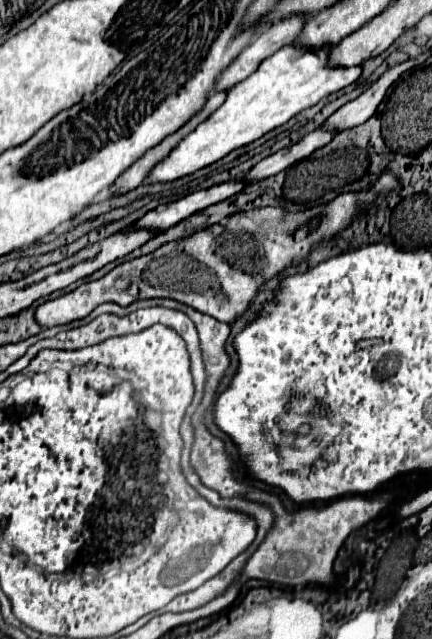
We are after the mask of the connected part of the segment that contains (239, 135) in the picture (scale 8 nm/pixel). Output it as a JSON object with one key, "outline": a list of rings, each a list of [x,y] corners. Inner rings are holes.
{"outline":[[[283,46],[273,56],[265,58],[257,72],[253,72],[243,82],[235,84],[225,102],[205,120],[201,122],[189,136],[185,136],[169,156],[165,156],[143,180],[143,184],[157,182],[173,182],[187,174],[193,174],[221,158],[229,152],[247,146],[267,134],[269,130],[285,124],[295,114],[305,108],[315,106],[321,98],[357,82],[361,76],[361,68],[327,68],[329,50],[297,50],[293,46]]]}

